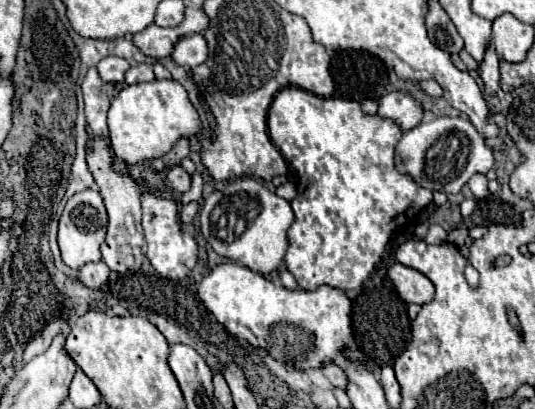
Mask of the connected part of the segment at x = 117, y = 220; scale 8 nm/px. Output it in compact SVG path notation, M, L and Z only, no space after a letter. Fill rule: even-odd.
M90 134L90 142L86 144L86 162L88 168L100 186L100 194L104 198L106 210L108 210L108 232L106 232L106 242L102 244L102 260L106 266L114 272L128 272L128 270L138 270L144 256L142 256L142 242L144 242L144 230L142 230L142 210L140 210L140 198L138 198L138 186L134 178L126 178L126 174L118 174L110 166L110 146L102 142L102 138L94 138Z

